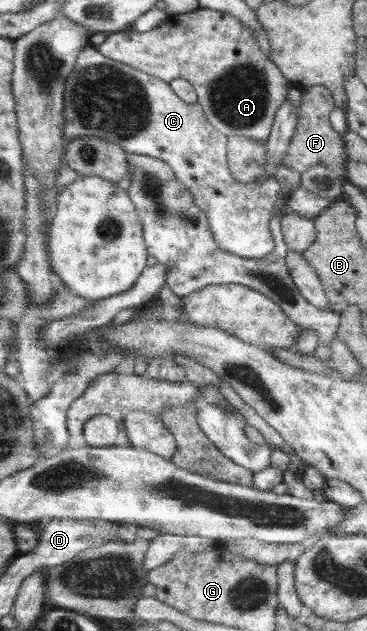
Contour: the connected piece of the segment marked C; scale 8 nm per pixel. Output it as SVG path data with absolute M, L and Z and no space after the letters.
M91 44L80 50L76 66L66 79L64 102L64 145L73 137L96 137L116 143L126 153L143 154L164 161L173 170L176 178L192 193L200 210L204 211L217 245L223 251L248 260L260 260L274 250L268 225L275 208L283 208L281 184L274 176L261 183L252 181L246 185L234 179L228 166L228 137L208 122L197 102L188 104L180 100L167 82L133 66L105 58Z

